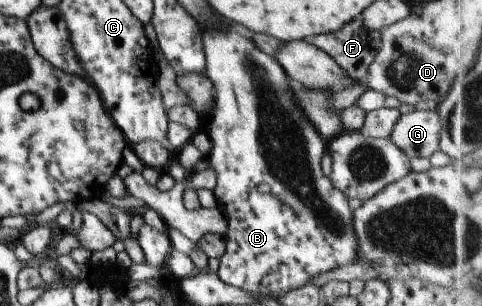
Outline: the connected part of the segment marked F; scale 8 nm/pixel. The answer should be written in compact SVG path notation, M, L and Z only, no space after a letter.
M359 16L334 33L317 35L313 46L326 52L352 81L364 84L377 52L376 34L365 29Z

